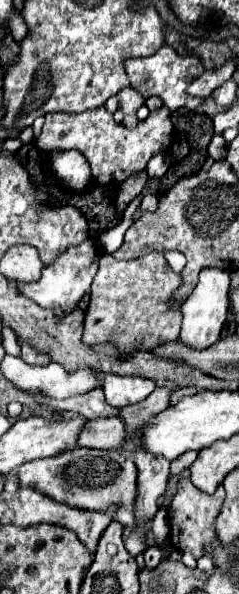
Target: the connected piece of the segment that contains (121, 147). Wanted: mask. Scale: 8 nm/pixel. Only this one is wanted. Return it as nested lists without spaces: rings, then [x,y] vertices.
[[[102,106],[88,112],[80,112],[80,114],[68,114],[68,112],[46,114],[44,128],[40,136],[34,140],[34,144],[36,148],[48,154],[62,152],[62,150],[82,152],[92,168],[92,178],[100,182],[105,196],[114,203],[113,183],[115,181],[116,188],[120,188],[128,176],[144,172],[148,160],[154,154],[170,152],[170,146],[172,146],[170,110],[164,106],[158,112],[152,112],[144,122],[138,122],[136,128],[126,128],[124,124],[116,124],[112,114],[106,112]]]

